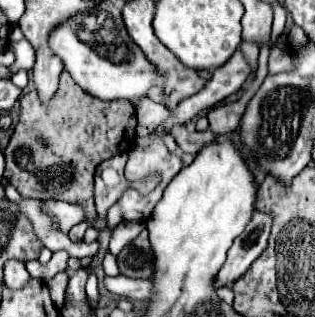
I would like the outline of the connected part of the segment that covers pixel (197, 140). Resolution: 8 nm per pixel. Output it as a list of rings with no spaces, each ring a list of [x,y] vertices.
[[[186,126],[172,128],[170,134],[172,134],[174,140],[178,142],[178,146],[180,146],[184,152],[192,154],[192,156],[196,156],[204,146],[208,146],[208,144],[212,144],[212,142],[216,140],[216,136],[214,136],[210,130],[206,130],[206,132],[198,132],[198,130],[190,132]]]

